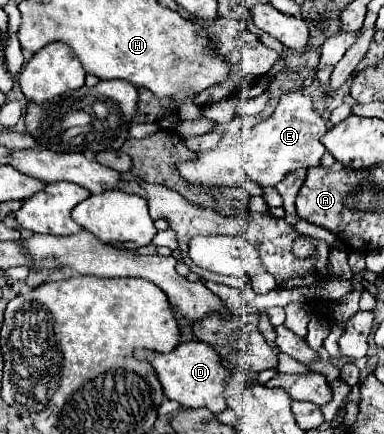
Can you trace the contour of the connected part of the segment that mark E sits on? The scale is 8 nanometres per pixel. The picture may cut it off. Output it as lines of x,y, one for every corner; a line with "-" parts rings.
300,91
286,93
280,97
276,111
252,129
250,139
246,143
226,149
216,147
210,151
200,151
196,161
178,163
178,171
190,183
198,183
204,187
240,185
244,177
250,177
260,187
268,187
268,185
274,187
298,167
310,169
320,165
320,159
326,153
326,147
320,143
320,137
326,131
328,131
326,119
320,117
310,97
306,97

